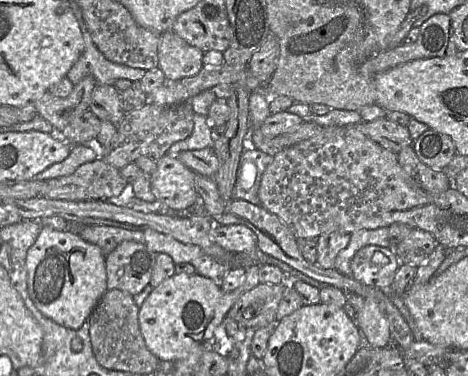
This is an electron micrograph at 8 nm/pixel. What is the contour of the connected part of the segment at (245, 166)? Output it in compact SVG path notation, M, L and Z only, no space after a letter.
M247 146L240 157L233 197L261 205L258 189L262 174L273 157L255 147Z

